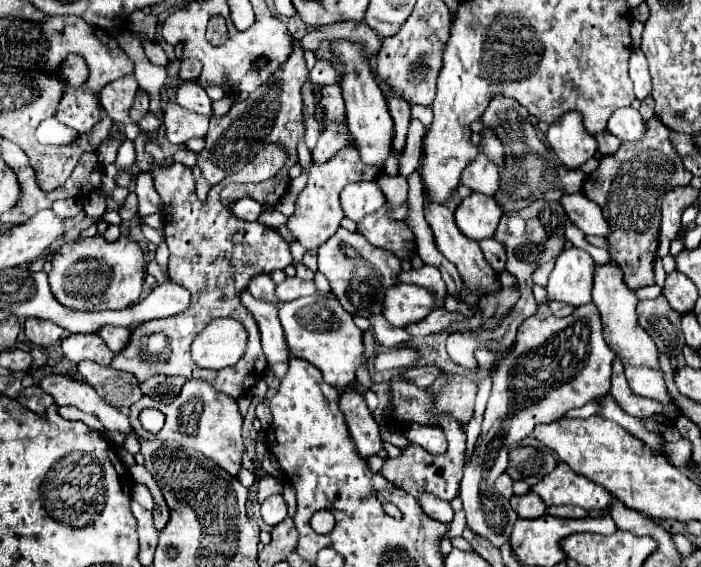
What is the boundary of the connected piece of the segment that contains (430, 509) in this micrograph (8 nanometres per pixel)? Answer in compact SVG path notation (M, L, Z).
M427 494L425 498L421 498L419 504L425 510L425 514L429 514L433 520L439 520L443 524L449 524L453 520L451 504L441 500L441 498L433 498L433 494Z

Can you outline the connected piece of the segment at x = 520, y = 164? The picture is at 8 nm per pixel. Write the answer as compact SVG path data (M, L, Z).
M501 94L491 98L485 114L481 116L481 122L483 126L493 128L505 146L507 162L501 172L499 194L495 194L495 200L503 206L505 212L521 210L541 198L559 200L561 194L571 190L569 184L583 184L585 174L581 170L565 170L565 166L561 166L559 158L549 150L549 146L545 146L537 138L529 112L519 102L513 102L513 98L507 98Z

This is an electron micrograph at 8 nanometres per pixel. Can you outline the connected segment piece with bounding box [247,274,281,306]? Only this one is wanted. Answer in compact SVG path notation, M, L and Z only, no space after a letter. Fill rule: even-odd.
M267 274L255 276L255 278L249 282L247 290L249 290L255 298L259 298L259 300L271 302L271 304L275 304L275 306L281 304L281 300L275 296L275 282L273 282L271 276L267 276Z

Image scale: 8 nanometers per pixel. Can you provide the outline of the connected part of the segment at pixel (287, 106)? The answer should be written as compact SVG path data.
M295 42L293 54L289 56L283 70L279 70L273 78L273 84L263 84L251 96L239 104L233 104L229 114L213 116L209 124L209 132L205 136L205 150L197 154L197 164L203 170L203 176L209 184L217 184L227 176L233 176L245 162L255 158L259 150L269 144L283 146L287 152L287 162L297 162L297 140L303 136L303 100L301 100L301 86L309 80L309 70L303 60L303 50Z

